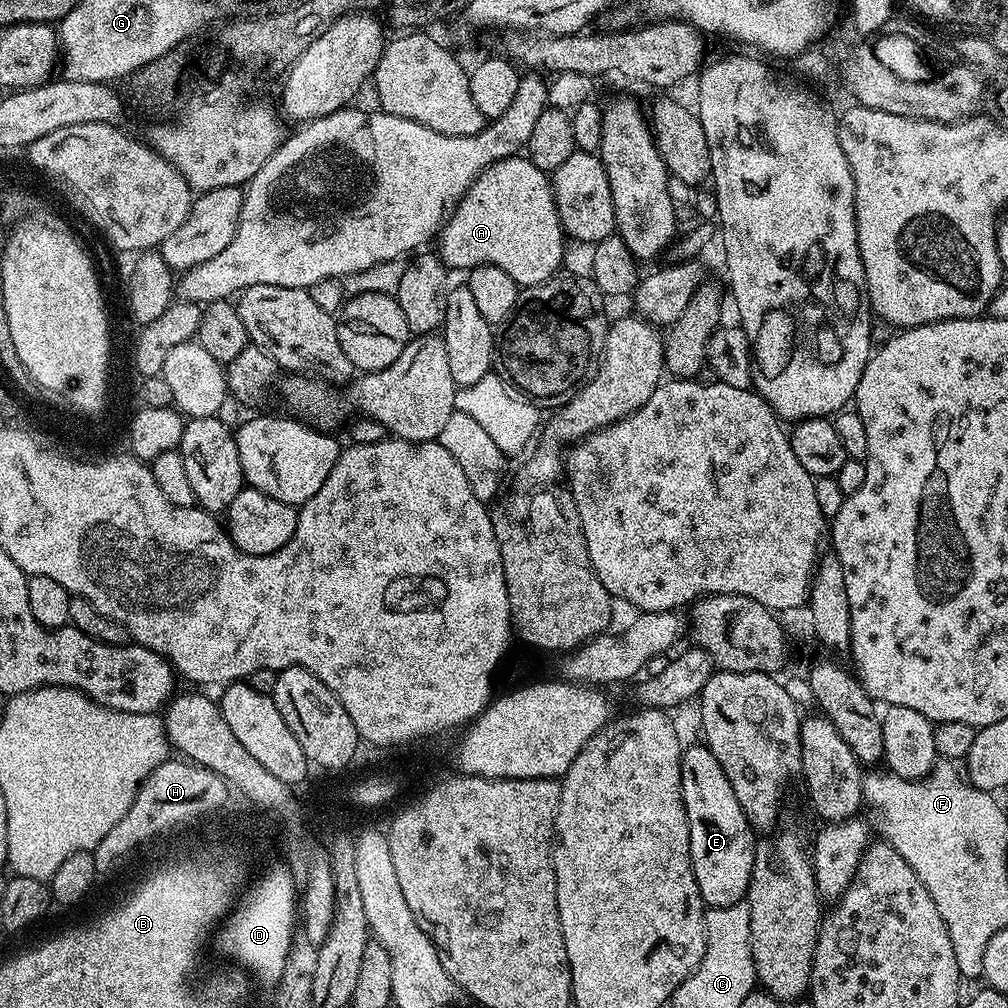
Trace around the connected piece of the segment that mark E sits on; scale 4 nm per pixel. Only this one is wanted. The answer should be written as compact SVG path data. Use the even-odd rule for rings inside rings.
M697 742L693 748L683 749L680 777L690 826L690 858L705 905L717 908L741 903L747 897L750 886L757 833L742 806L738 806L738 798L734 798L730 778L726 778L722 766L718 766L718 758L714 758L712 751L703 743Z

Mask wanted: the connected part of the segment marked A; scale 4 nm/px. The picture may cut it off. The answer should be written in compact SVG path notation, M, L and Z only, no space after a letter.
M524 154L494 162L475 180L468 193L447 217L438 233L439 240L438 255L449 269L471 270L479 264L498 266L498 270L506 270L506 274L510 274L510 278L514 278L514 282L521 288L529 288L552 279L561 271L566 237L558 218L549 173L539 169Z

